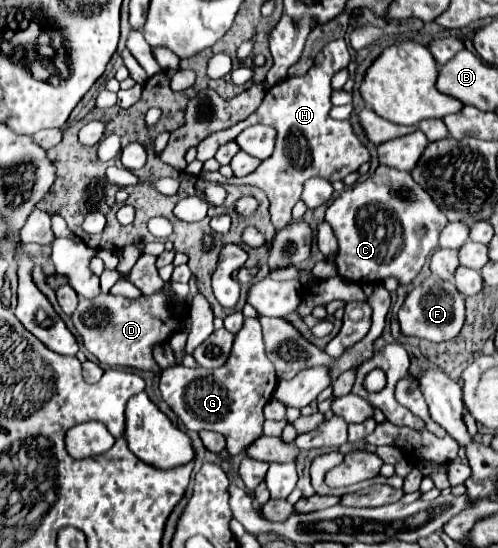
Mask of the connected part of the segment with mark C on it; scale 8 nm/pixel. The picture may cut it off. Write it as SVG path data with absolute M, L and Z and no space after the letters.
M378 166L370 178L354 184L352 188L346 188L328 206L326 220L334 228L340 244L340 252L336 256L338 274L356 284L382 282L388 276L396 276L400 284L410 284L418 276L430 252L438 250L438 234L448 224L446 216L432 202L432 198L412 180L410 172L400 172L388 166Z

